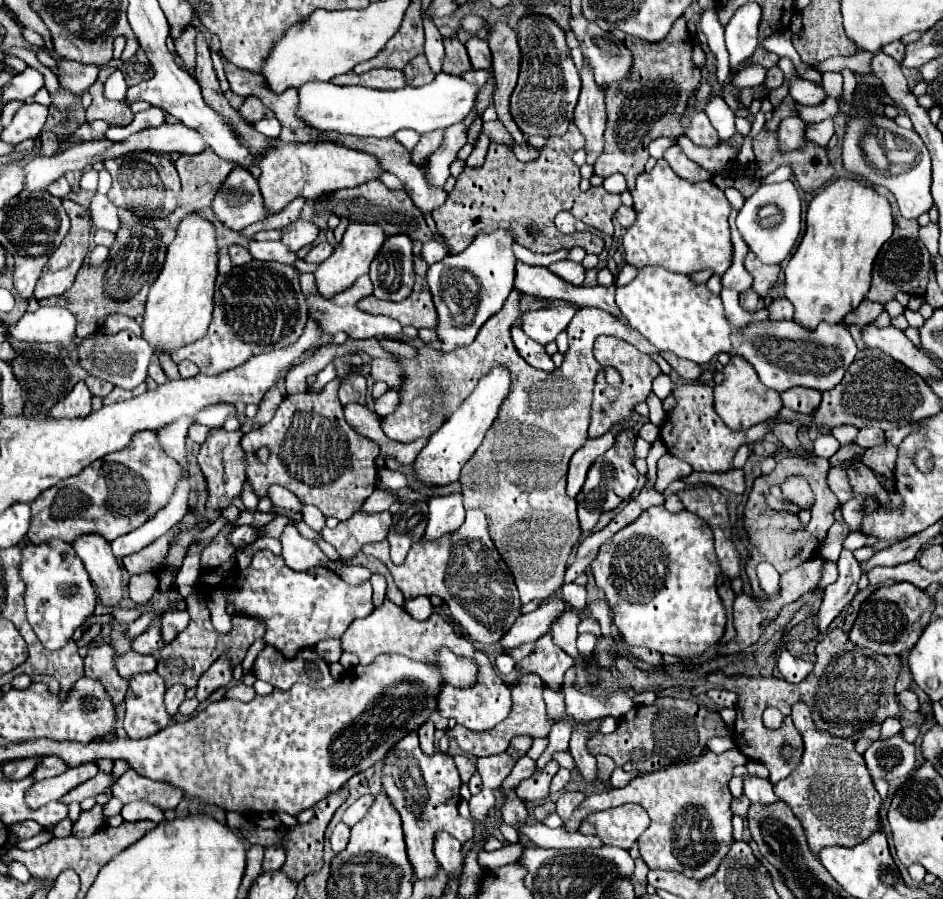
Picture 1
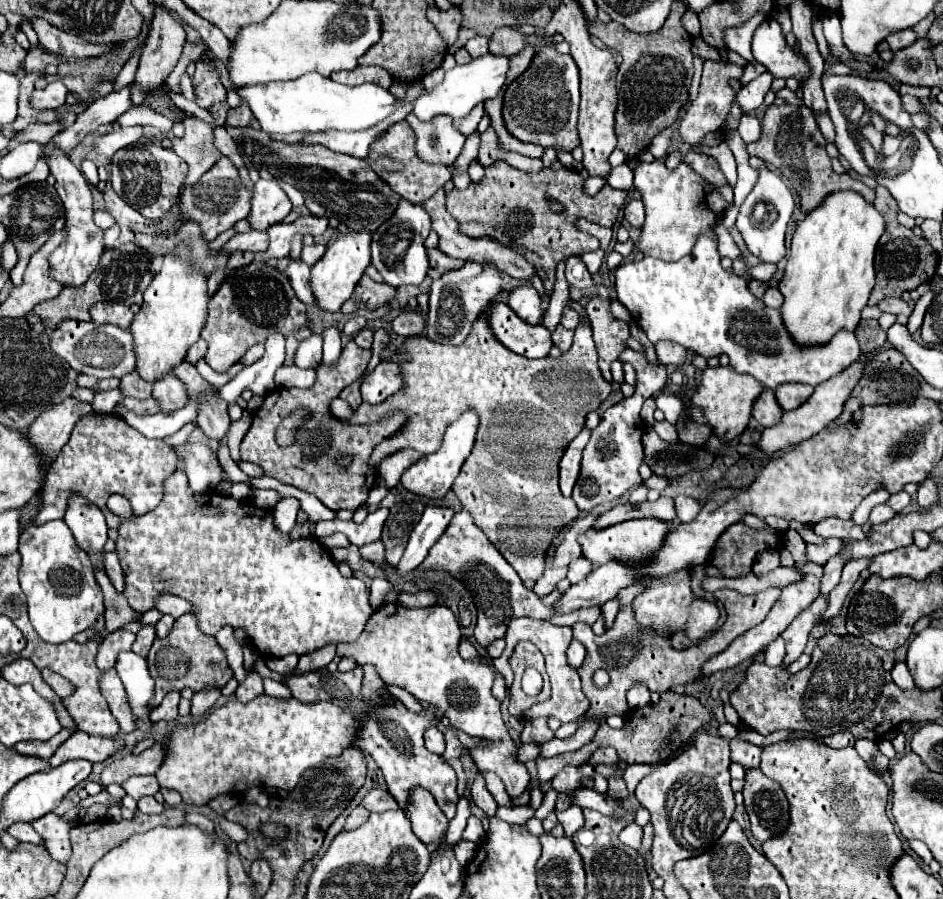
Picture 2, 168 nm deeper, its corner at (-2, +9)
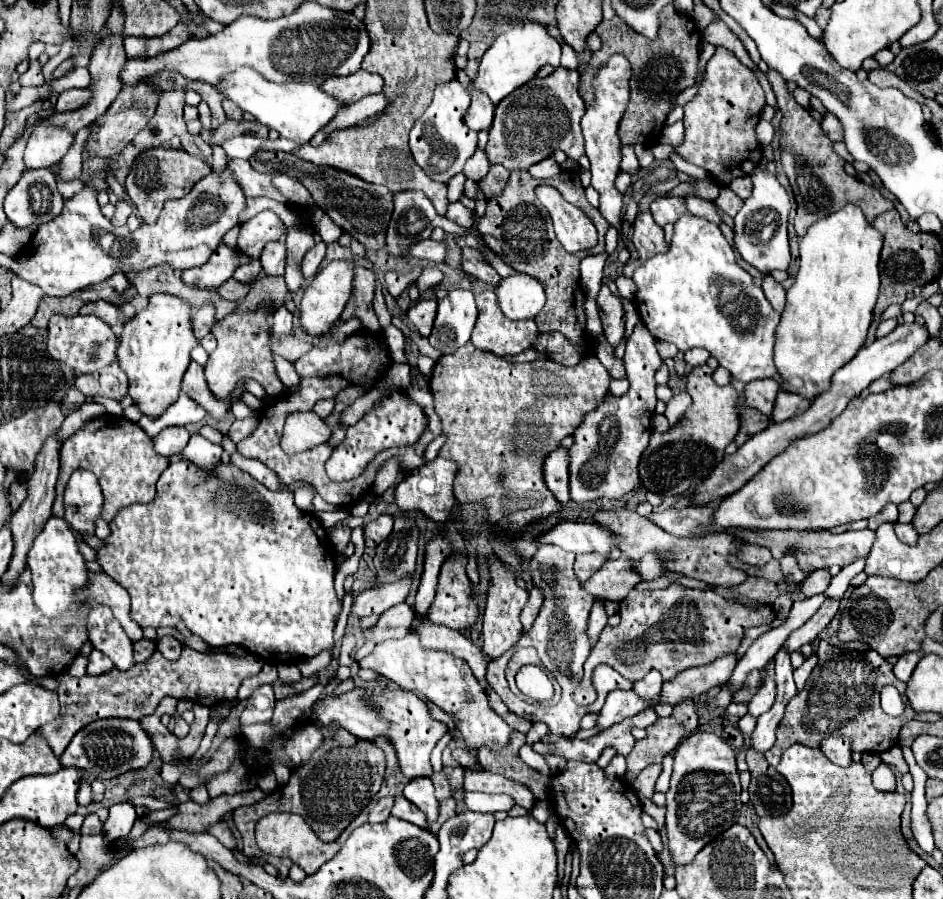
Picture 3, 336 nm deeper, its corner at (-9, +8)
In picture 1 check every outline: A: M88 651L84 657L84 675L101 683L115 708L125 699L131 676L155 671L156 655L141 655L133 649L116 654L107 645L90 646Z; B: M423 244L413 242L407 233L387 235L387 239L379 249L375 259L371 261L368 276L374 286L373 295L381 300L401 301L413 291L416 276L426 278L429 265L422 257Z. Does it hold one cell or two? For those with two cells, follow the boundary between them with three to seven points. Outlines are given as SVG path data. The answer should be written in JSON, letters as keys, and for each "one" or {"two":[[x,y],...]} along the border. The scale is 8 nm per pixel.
{"A":{"two":[[115,653],[112,656],[115,671],[120,677],[127,679]]},"B":{"two":[[414,242],[413,268],[416,275]]}}

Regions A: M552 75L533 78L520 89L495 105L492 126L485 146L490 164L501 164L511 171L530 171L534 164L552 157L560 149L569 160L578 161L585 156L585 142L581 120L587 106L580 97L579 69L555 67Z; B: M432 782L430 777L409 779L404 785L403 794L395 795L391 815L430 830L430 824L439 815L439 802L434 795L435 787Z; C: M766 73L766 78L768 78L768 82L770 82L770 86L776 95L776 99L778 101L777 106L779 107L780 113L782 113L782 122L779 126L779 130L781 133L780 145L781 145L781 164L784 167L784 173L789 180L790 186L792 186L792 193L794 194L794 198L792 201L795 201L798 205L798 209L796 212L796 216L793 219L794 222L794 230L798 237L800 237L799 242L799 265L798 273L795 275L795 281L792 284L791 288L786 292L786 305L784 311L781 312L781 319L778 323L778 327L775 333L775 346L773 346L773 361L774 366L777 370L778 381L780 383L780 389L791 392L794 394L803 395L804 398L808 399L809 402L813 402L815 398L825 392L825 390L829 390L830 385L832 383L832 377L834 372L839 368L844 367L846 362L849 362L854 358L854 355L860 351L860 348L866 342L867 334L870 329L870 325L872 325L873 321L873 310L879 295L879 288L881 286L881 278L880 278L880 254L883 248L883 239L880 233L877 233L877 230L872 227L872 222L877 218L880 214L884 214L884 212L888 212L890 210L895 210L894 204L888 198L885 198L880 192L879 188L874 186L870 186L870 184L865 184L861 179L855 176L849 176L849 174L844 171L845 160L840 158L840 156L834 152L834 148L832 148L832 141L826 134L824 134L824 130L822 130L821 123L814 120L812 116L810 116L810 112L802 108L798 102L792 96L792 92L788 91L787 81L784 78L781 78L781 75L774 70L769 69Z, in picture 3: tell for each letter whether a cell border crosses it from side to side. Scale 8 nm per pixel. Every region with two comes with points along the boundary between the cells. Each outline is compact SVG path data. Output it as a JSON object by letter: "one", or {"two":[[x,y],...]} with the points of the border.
{"A":"one","B":{"two":[[402,795],[414,804],[430,823]]},"C":{"two":[[870,225],[859,207],[853,203],[848,203],[826,217],[818,219],[800,238]]}}

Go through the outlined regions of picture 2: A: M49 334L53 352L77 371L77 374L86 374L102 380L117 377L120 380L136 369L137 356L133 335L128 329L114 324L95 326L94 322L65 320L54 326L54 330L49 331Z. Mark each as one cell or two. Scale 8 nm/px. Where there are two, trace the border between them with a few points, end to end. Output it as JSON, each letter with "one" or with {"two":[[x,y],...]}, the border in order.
{"A":"one"}

